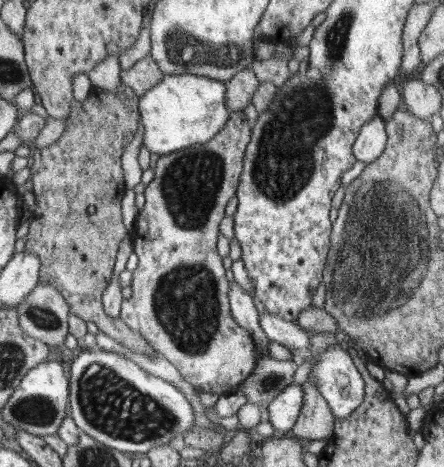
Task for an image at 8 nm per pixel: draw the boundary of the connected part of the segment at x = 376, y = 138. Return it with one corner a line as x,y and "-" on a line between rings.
376,115
360,129
352,147
353,155
360,162
370,164
383,153
386,143
385,121

